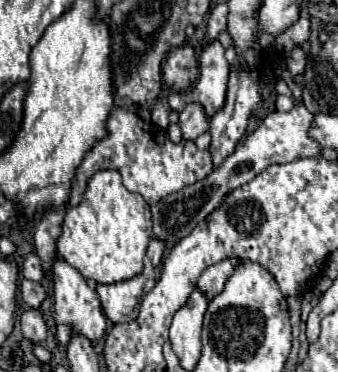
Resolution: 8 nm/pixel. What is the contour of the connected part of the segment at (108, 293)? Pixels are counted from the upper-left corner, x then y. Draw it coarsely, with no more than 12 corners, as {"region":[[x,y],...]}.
{"region":[[151,239],[141,275],[97,285],[103,313],[113,323],[139,315],[155,285],[165,245]]}

